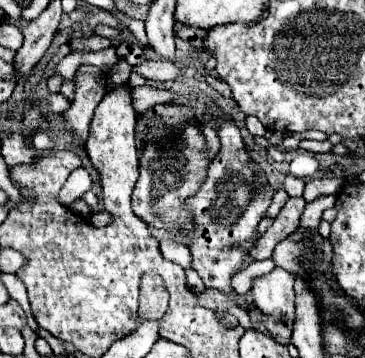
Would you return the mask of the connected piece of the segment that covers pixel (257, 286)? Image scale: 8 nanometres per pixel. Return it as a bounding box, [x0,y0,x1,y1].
[252,268,296,320]

